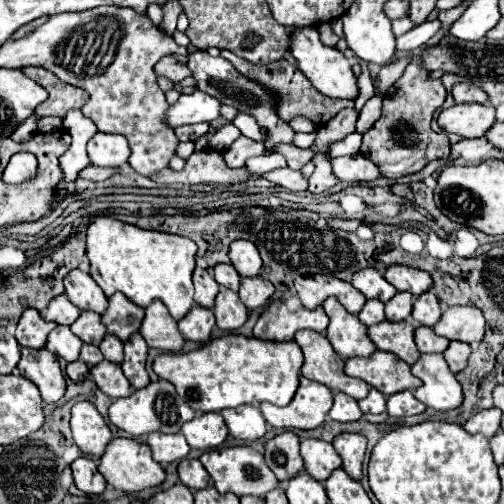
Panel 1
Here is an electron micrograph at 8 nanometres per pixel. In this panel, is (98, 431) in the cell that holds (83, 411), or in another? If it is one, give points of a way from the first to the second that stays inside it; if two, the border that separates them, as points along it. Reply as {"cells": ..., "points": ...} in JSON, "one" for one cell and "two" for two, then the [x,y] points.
{"cells":"one","points":[[78,417],[95,431]]}

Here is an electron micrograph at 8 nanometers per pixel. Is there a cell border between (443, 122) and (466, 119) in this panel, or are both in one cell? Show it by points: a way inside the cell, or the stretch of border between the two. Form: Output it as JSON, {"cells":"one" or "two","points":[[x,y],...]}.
{"cells":"one","points":[[455,116]]}

